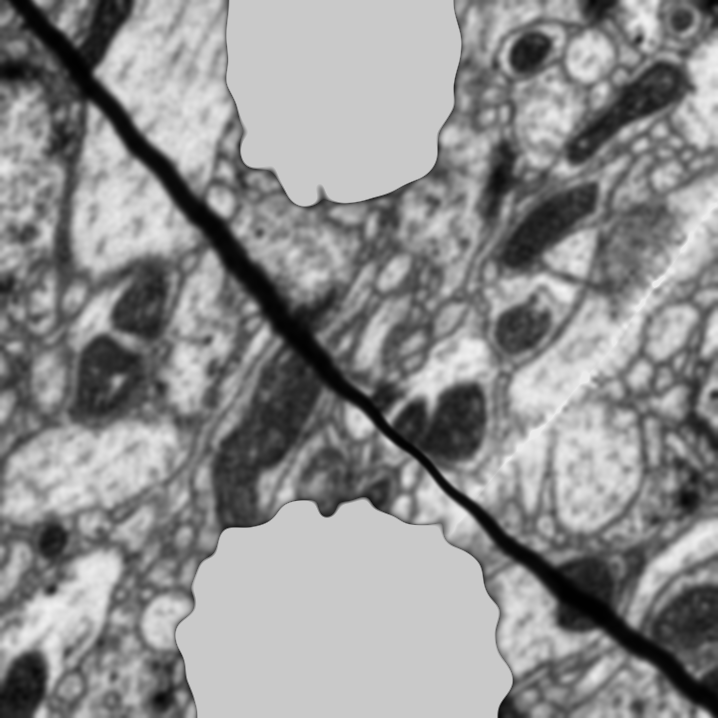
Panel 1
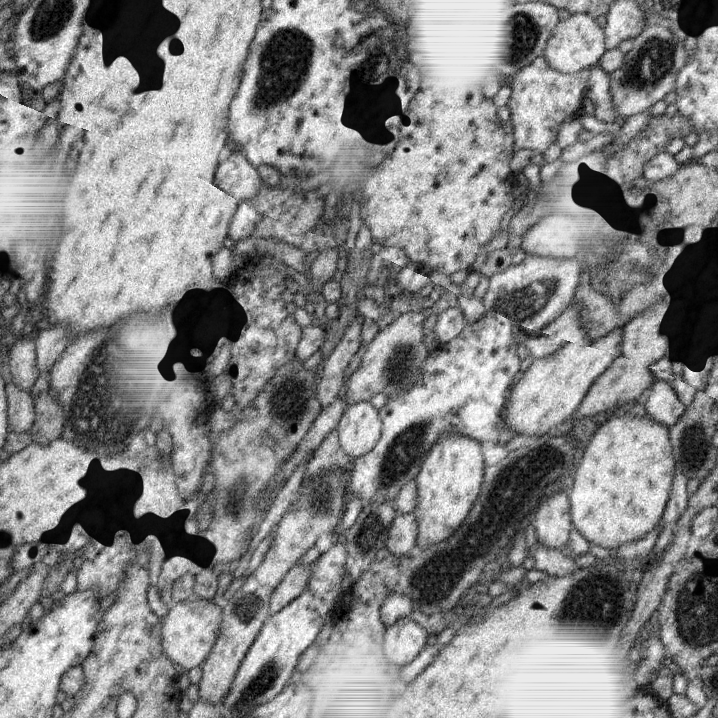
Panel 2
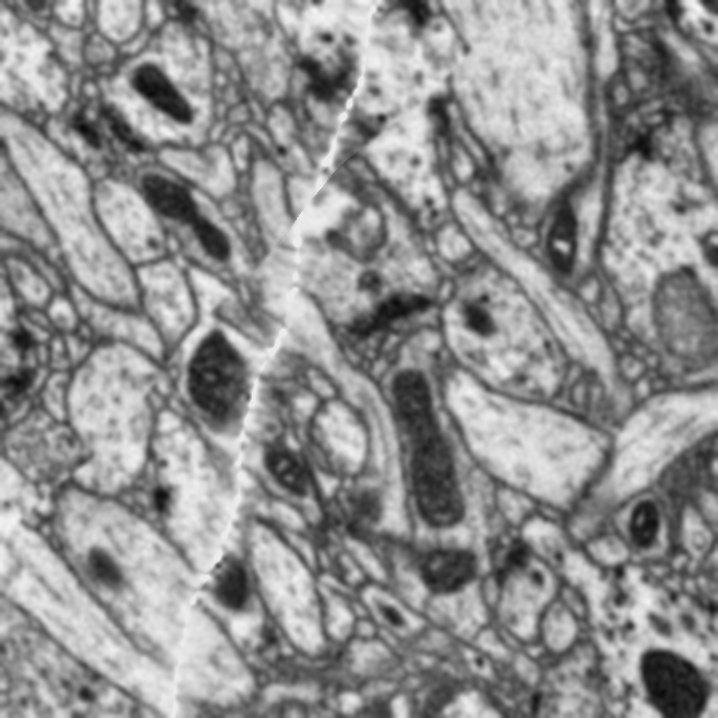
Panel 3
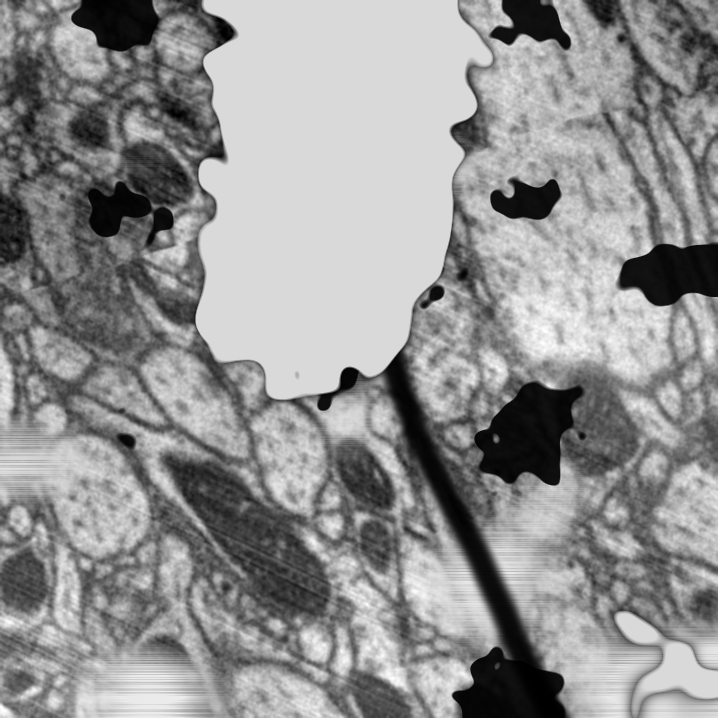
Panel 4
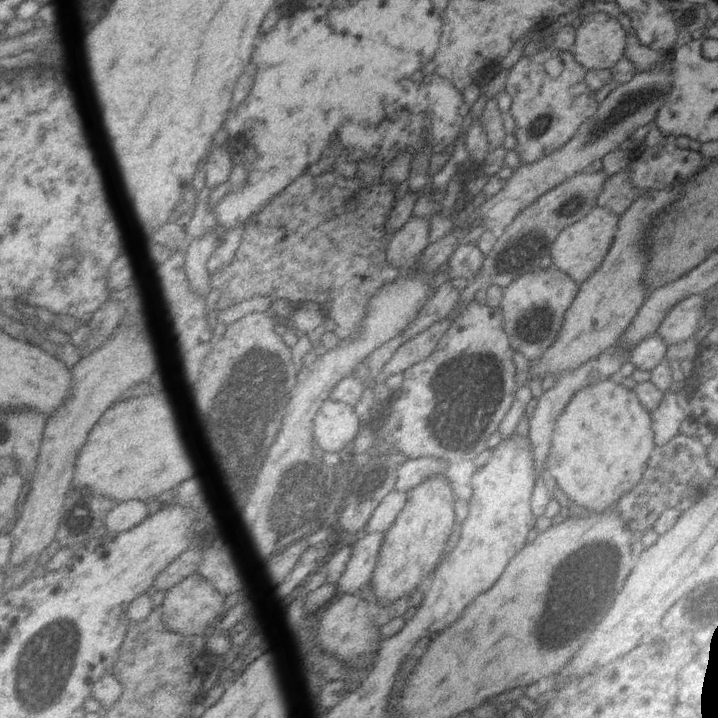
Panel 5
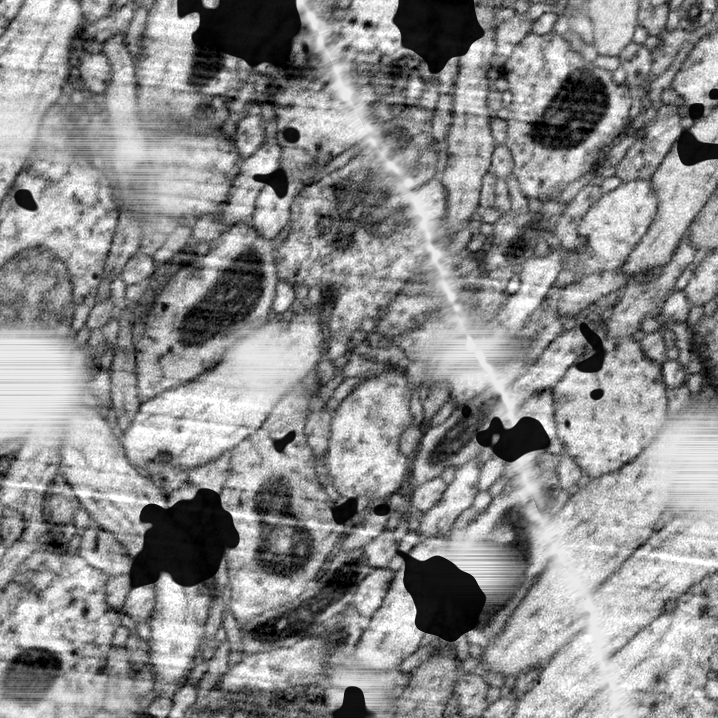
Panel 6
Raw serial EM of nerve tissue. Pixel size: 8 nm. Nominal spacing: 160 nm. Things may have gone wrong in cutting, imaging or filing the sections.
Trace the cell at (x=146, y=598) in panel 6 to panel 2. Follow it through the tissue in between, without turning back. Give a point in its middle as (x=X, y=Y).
(x=188, y=633)

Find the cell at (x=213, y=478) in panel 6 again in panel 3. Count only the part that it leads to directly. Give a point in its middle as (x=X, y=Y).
(x=514, y=506)

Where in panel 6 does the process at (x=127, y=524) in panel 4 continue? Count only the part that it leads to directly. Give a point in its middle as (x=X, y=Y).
(x=613, y=403)

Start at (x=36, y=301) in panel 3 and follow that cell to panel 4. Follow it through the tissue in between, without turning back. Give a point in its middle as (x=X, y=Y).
(x=64, y=358)

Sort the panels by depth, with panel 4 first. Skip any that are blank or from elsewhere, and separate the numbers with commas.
4, 2, 1, 5, 3, 6

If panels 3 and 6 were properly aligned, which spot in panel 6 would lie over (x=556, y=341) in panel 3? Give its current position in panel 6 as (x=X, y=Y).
(x=152, y=330)

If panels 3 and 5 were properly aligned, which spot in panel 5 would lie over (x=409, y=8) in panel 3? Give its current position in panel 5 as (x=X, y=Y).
(x=303, y=14)

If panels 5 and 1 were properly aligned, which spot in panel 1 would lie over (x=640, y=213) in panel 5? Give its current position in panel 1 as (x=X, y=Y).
(x=639, y=222)

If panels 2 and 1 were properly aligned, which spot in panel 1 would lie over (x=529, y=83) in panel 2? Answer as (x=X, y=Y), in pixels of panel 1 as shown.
(x=533, y=100)

